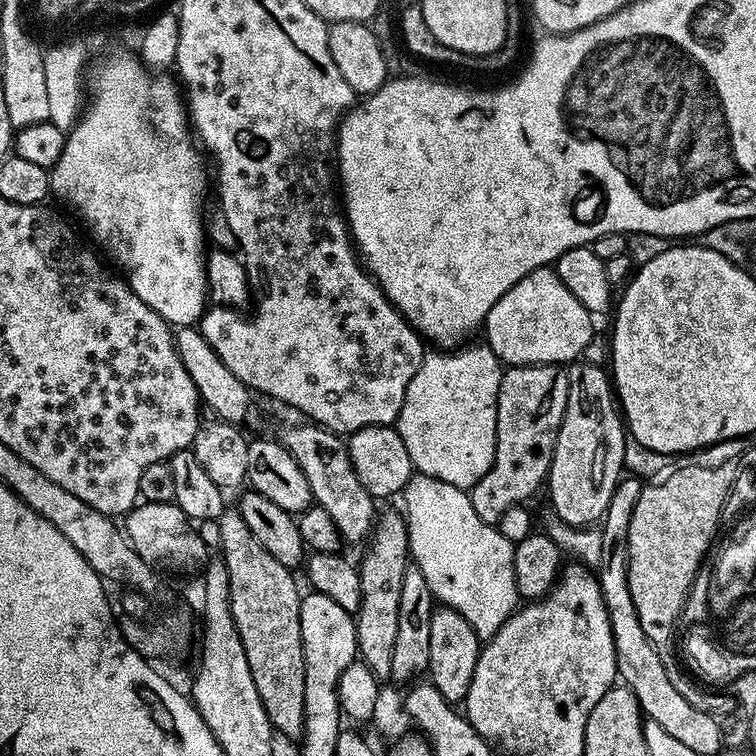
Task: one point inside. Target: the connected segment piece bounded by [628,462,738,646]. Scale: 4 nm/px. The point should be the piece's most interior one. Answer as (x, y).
(673, 525)

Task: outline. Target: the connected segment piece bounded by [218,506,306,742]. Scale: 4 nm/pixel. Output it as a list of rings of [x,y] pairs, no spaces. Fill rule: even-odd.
[[[225,507],[224,513],[220,515],[218,521],[220,527],[220,548],[222,559],[226,566],[226,574],[229,575],[229,606],[232,609],[233,622],[236,623],[237,632],[242,638],[242,646],[246,650],[246,662],[250,662],[250,674],[254,674],[254,686],[258,686],[258,698],[262,698],[262,706],[266,710],[266,714],[270,718],[273,729],[277,733],[280,732],[288,740],[299,741],[303,734],[304,712],[303,702],[305,701],[305,677],[306,663],[303,658],[302,644],[302,622],[299,620],[299,608],[302,597],[302,590],[296,585],[293,569],[282,566],[282,562],[278,562],[278,558],[273,558],[272,555],[266,554],[266,546],[262,546],[262,542],[258,542],[258,538],[254,538],[254,534],[250,534],[250,526],[246,526],[246,518],[242,518],[242,514],[235,507]]]

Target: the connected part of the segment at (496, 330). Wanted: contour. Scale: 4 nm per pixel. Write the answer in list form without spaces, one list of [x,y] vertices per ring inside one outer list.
[[[547,267],[526,274],[526,278],[510,286],[510,290],[506,290],[506,294],[502,294],[498,302],[494,302],[490,314],[484,319],[482,332],[488,335],[487,347],[492,349],[492,353],[499,358],[501,365],[555,364],[564,366],[569,362],[579,361],[583,357],[586,346],[594,334],[592,320],[594,320],[593,313],[588,312],[586,306],[582,306],[582,302],[578,302],[578,298],[570,294],[570,290],[566,290],[562,278],[558,278],[555,270]]]

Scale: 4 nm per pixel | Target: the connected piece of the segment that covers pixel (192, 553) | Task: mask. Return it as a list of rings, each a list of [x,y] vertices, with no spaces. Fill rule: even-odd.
[[[174,502],[144,503],[137,503],[126,517],[126,533],[134,550],[157,570],[169,568],[172,572],[199,573],[207,565],[210,553],[203,538],[196,533],[197,525],[189,520],[188,515]]]

